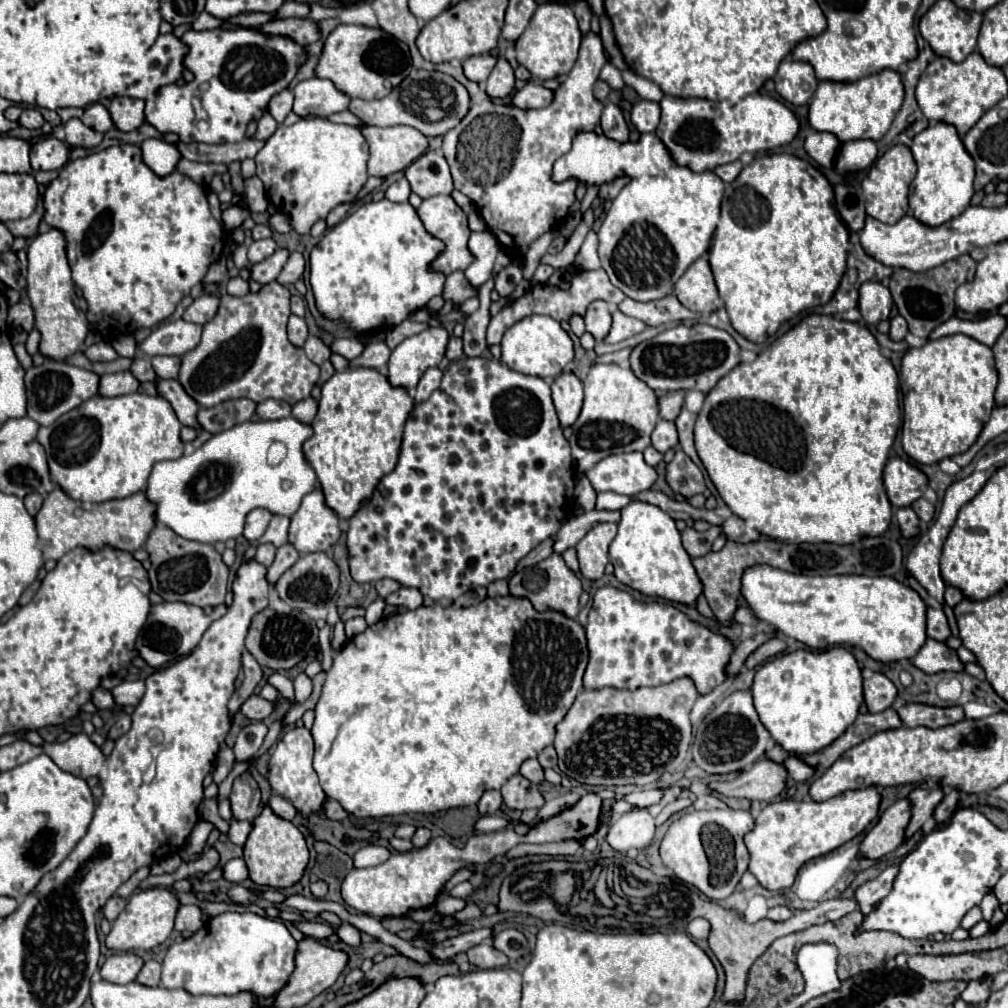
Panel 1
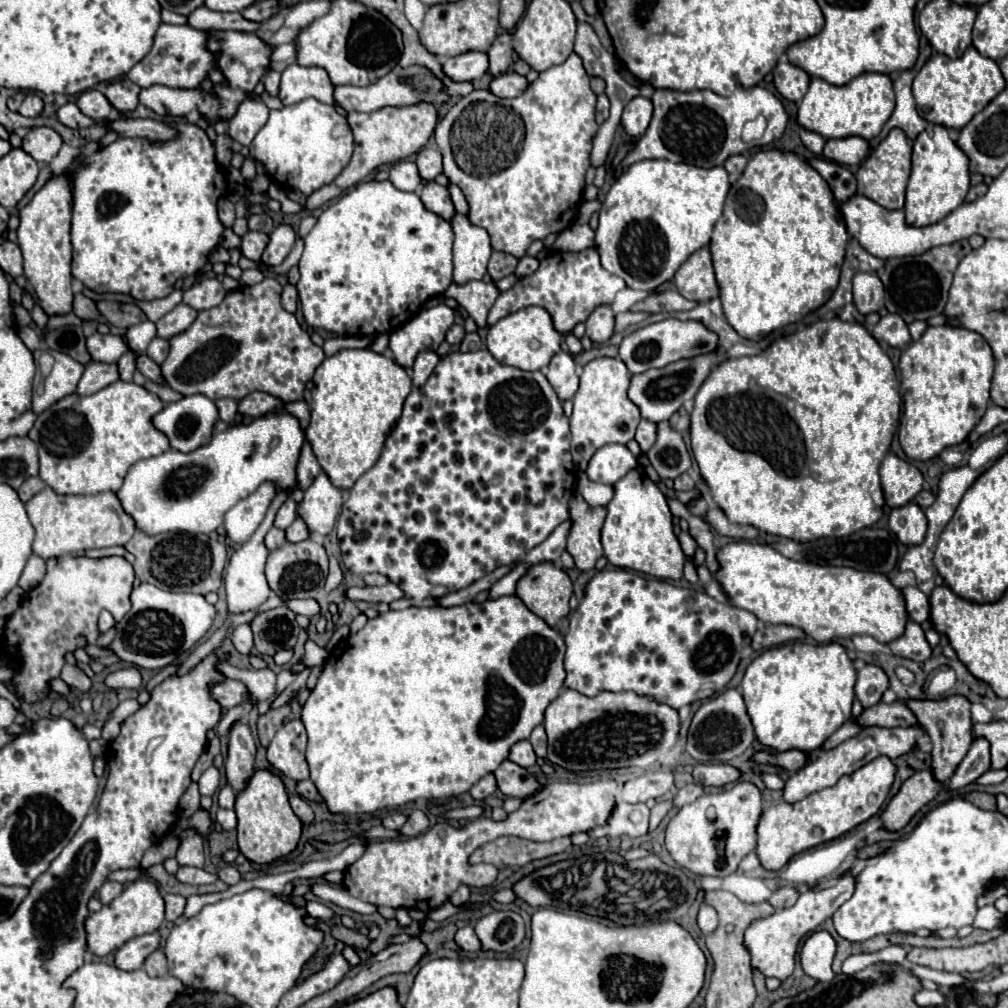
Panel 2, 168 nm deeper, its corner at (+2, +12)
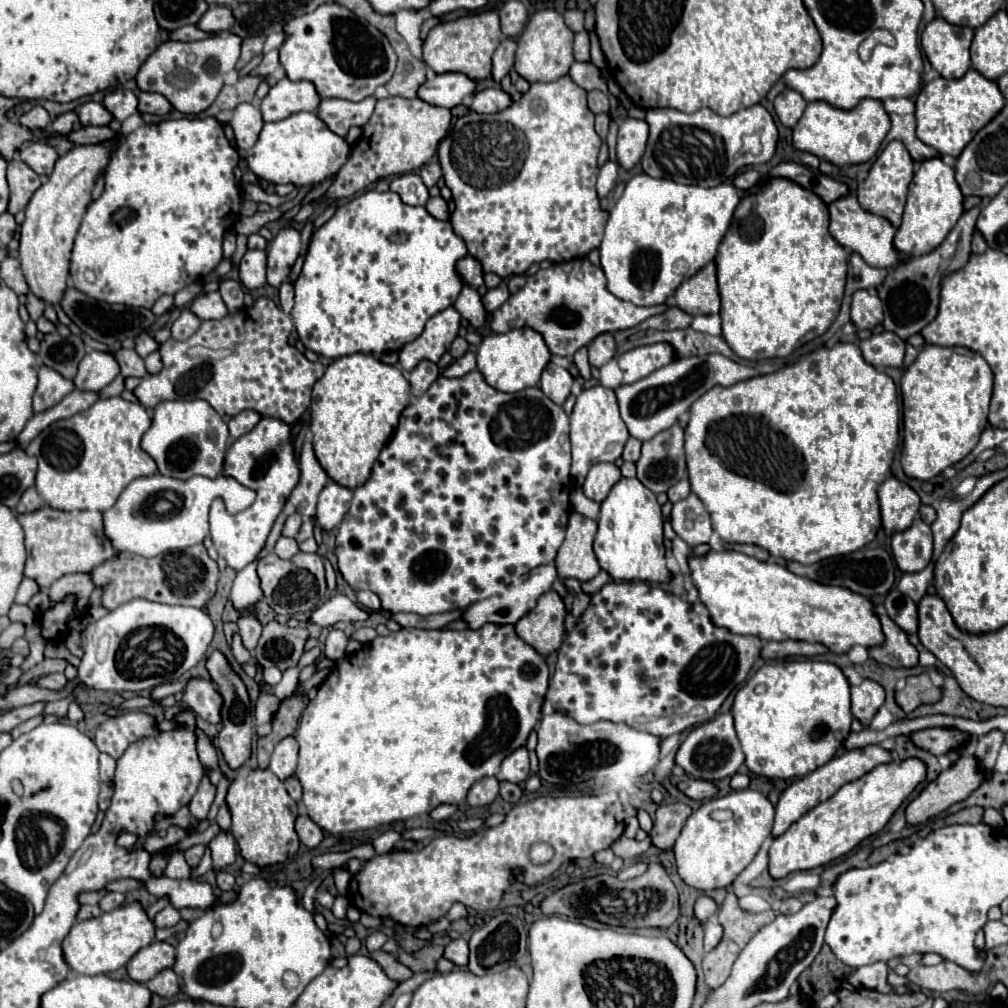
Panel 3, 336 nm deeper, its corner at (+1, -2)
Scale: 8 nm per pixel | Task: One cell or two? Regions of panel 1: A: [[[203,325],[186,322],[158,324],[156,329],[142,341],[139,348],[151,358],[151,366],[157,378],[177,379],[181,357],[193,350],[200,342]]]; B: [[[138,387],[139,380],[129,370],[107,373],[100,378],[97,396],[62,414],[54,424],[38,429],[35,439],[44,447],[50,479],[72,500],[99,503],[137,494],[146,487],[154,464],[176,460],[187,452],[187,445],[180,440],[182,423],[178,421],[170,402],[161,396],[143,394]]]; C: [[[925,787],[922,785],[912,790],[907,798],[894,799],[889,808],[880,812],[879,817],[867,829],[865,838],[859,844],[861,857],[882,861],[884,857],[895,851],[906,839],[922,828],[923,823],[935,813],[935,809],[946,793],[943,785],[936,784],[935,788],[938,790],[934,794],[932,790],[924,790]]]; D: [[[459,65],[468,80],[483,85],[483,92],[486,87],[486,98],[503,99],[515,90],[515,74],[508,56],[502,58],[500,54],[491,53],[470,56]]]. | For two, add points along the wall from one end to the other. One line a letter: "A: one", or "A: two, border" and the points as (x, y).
A: two, border (150, 357), (156, 354), (178, 355), (180, 357)
B: two, border (137, 391), (109, 397), (98, 395)
C: two, border (907, 798), (910, 800), (910, 818), (904, 831), (906, 838)
D: two, border (497, 56), (491, 70), (483, 84)

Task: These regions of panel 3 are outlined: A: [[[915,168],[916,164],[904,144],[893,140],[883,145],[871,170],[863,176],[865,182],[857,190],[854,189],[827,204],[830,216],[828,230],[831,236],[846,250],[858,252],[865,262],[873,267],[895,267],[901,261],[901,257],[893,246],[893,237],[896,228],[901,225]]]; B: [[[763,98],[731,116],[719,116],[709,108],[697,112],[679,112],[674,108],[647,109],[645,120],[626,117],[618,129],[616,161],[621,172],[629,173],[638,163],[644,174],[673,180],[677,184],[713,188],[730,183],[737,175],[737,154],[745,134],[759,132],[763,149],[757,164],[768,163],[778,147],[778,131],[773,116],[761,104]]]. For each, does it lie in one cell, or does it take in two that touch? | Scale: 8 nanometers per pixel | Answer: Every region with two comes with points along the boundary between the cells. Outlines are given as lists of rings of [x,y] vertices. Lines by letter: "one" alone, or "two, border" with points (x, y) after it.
A: two, border (853, 191), (857, 202), (864, 209), (881, 215), (895, 229)
B: two, border (645, 120), (648, 126), (648, 136), (645, 149), (639, 160), (640, 162)

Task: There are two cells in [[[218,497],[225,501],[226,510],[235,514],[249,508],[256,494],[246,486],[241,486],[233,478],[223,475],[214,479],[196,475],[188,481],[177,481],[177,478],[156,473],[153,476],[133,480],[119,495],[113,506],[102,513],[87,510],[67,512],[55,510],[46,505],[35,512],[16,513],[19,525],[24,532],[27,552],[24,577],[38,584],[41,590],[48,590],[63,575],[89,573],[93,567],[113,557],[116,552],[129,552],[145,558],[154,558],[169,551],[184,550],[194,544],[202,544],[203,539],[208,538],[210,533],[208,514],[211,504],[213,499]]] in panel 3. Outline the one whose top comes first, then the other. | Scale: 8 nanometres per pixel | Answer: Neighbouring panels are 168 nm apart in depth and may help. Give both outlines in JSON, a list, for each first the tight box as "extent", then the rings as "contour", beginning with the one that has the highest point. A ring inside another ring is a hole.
[{"extent":[102,473,256,558],"contour":[[[158,473],[137,478],[123,490],[109,510],[102,512],[103,532],[116,552],[154,558],[169,551],[184,550],[202,544],[203,539],[208,538],[208,514],[213,499],[218,497],[225,501],[226,510],[235,514],[249,508],[256,494],[223,475],[214,479],[196,475],[188,481],[177,481],[177,478]]]},{"extent":[16,505,116,590],"contour":[[[43,505],[35,512],[16,515],[24,532],[27,552],[24,577],[38,584],[41,590],[48,590],[63,575],[89,573],[93,567],[99,566],[116,553],[103,532],[101,512],[67,512]]]}]

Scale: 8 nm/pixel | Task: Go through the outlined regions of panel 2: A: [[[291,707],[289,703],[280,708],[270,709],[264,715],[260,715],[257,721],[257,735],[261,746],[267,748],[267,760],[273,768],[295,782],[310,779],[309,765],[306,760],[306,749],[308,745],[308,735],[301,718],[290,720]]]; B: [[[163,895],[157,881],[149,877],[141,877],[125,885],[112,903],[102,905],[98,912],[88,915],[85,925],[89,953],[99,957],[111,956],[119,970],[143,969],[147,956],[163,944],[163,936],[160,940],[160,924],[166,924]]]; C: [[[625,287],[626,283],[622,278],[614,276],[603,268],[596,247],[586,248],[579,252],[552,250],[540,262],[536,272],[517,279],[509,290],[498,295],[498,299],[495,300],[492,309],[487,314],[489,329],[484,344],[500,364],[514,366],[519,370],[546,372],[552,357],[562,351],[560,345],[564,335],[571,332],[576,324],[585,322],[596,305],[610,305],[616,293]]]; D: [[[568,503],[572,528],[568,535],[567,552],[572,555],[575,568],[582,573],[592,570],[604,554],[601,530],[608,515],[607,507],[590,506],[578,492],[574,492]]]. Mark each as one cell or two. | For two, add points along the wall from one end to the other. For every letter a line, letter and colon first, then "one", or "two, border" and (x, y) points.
A: two, border (287, 719), (267, 743), (267, 747)
B: two, border (159, 931), (143, 933), (128, 939), (111, 956)
C: two, border (489, 326), (508, 313), (523, 306), (539, 305), (551, 315), (553, 325), (563, 335)
D: one

